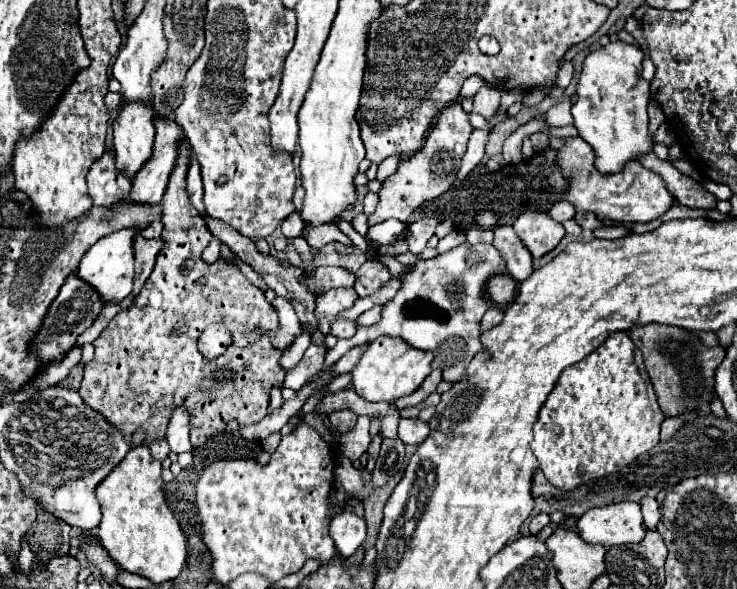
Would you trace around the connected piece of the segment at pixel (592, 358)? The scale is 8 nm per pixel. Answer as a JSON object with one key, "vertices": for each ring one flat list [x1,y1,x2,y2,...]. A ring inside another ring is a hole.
{"vertices":[[613,333,603,345,599,345,583,361,567,367,555,389,549,393,545,405,539,411,539,419,533,425,535,439,531,443,533,455,541,463,541,471,551,485,561,491,573,491,579,485,595,479,603,479,611,473,619,473,625,465,633,463,641,453,647,453,659,443,659,427,665,415,659,409,655,389,645,371,643,355,633,345,627,333]]}

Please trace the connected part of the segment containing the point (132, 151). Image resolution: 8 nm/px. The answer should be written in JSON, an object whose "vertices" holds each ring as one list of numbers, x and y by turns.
{"vertices":[[151,101,125,103,113,121,113,131,117,167,133,179,153,151,155,125]]}

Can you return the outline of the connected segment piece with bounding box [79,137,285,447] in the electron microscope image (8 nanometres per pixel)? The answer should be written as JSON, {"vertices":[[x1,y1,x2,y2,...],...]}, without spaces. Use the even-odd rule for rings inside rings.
{"vertices":[[183,137,179,141,173,175,169,177,169,185,161,201,165,247,157,257,155,269,149,275,145,289,141,289,141,293,135,297,135,305,127,311,119,311,109,321,107,329,95,339,95,357,85,365,85,377,79,389,83,401,91,409,99,411,117,429,121,429,127,443,131,443,131,435,139,427,147,431,145,445,155,439,165,439,171,409,175,405,183,405,191,413,191,443,193,447,201,447,211,435,221,433,231,419,237,419,243,427,261,421,267,415,269,389,273,385,281,387,285,379,285,371,277,365,283,353,271,347,269,337,249,335,255,329,263,333,277,329,277,313,273,305,267,303,263,291,253,287,251,281,237,267,225,265,221,259,215,265,207,265,201,261,201,253,211,241,211,233,203,215,193,209,185,193,185,173,189,167,189,157,191,149],[213,323,225,325,233,333,233,343,223,357,207,361,197,349,197,339,201,331]]}

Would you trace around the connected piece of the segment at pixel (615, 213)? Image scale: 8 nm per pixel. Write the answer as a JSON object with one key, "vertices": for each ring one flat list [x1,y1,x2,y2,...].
{"vertices":[[581,137,565,139,565,145,559,149,557,157,559,167,569,179,569,191,565,193,565,199,575,205,575,209,591,211,597,217,605,217,619,223,649,223,667,213,667,209,675,201,675,197,667,191,665,181,657,173,645,169,639,161,627,163,621,173,601,175,593,165,593,149,585,145]]}

